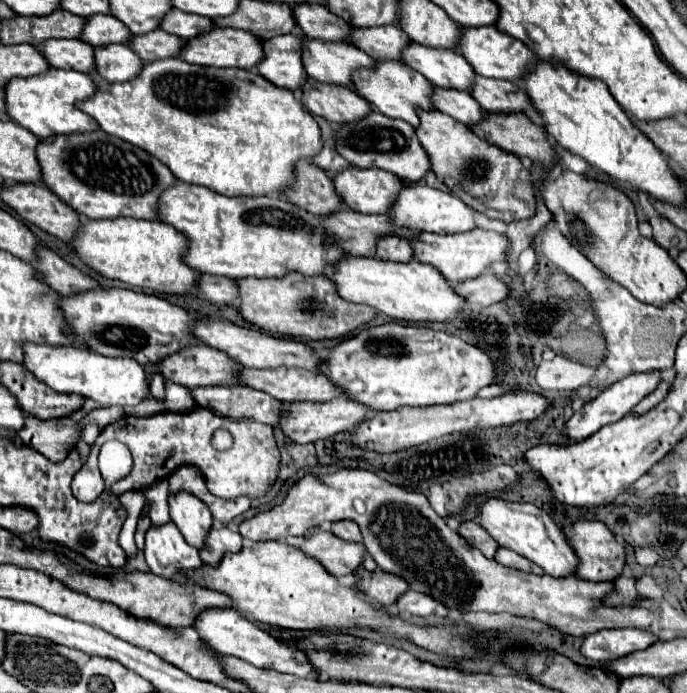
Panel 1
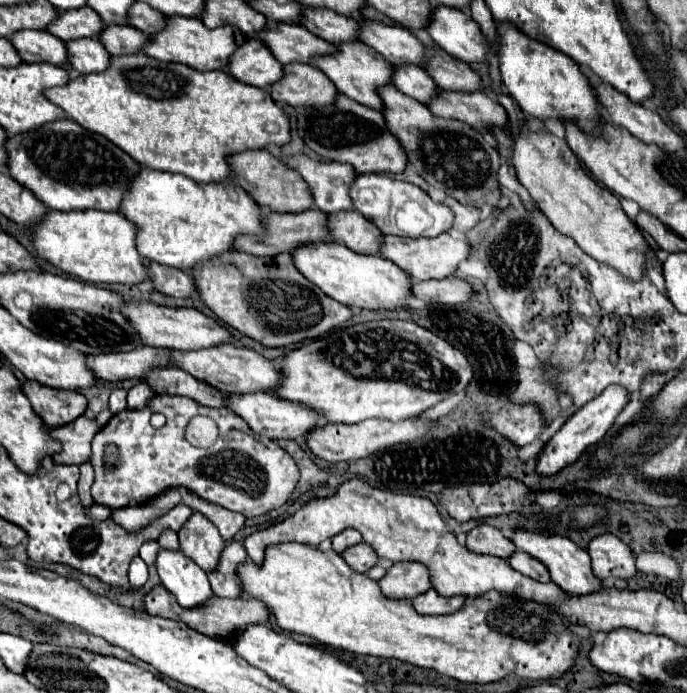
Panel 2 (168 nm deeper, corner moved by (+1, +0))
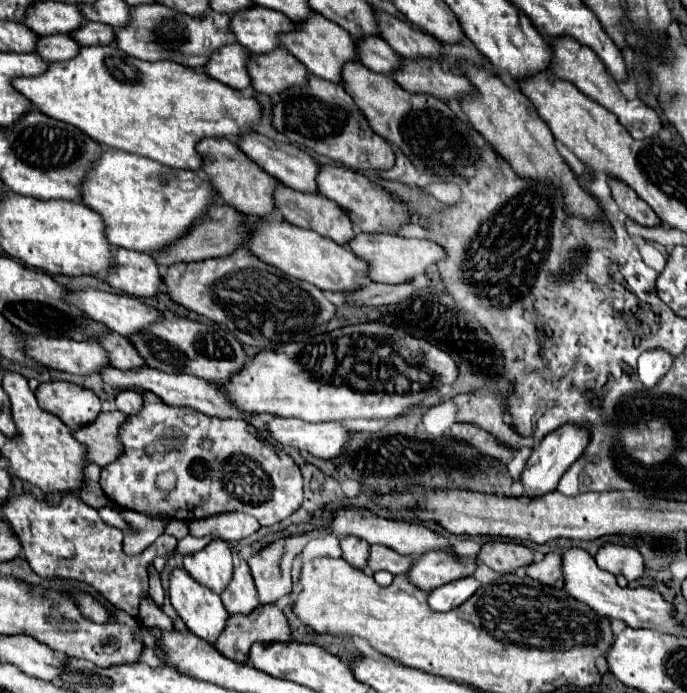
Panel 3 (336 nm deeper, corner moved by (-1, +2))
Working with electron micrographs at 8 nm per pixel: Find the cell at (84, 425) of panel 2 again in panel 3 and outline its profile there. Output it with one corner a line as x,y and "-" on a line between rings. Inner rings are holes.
100,412
90,424
84,424
74,432
74,438
86,446
86,460
98,466
106,466
120,454
120,442
116,442
116,430
124,422
126,414

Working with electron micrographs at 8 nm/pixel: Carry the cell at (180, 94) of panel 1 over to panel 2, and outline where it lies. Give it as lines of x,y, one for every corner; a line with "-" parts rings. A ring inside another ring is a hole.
142,52
134,56
112,56
106,72
80,74
64,86
44,90
44,96
60,106
74,122
82,124
82,128
110,138
112,144
118,144
118,148
138,160
138,164
178,172
198,182
222,182
230,178
230,166
226,162
230,154
264,148
268,144
282,146
290,138
290,122
282,108
274,104
268,90
240,84
222,70
198,72
184,64
154,60

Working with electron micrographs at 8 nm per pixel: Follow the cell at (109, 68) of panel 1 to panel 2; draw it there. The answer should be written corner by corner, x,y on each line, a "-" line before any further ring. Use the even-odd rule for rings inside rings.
98,38
70,40
66,42
66,52
68,52
68,62
80,74
102,72
110,64
110,56

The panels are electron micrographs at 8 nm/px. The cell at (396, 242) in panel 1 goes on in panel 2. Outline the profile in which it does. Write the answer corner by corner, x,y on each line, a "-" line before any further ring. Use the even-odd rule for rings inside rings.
354,210
346,212
332,212
326,214
328,220
328,232
332,240
342,242
354,252
364,252
364,254
380,254
382,238
384,234
370,224
370,220
364,220
362,214

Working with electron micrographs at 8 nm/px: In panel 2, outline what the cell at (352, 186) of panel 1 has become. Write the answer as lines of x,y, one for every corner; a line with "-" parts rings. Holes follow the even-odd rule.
304,154
290,156
284,160
284,164
300,172
314,196
314,204
322,212
340,212
352,208
348,186
356,174
350,164
318,162
316,158
308,158

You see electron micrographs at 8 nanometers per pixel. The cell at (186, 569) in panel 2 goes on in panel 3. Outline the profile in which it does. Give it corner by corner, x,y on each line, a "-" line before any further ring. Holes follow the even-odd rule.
174,568
170,574
170,602
174,610
180,614
188,630
192,630
196,636
204,638
206,642
216,642
218,634
224,630
228,612
224,610
224,604
216,592
212,592
208,586
196,582
184,568

